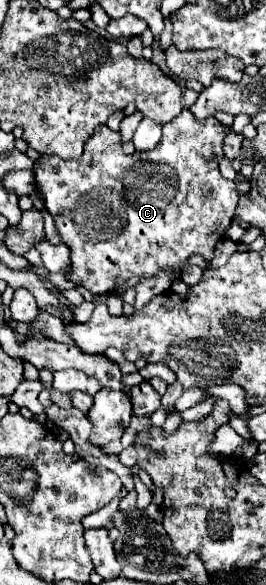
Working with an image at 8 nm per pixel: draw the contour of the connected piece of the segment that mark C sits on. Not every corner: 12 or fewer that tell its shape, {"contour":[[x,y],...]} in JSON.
{"contour":[[182,109],[156,149],[100,125],[35,187],[66,279],[110,293],[224,237],[250,189],[228,125]]}

